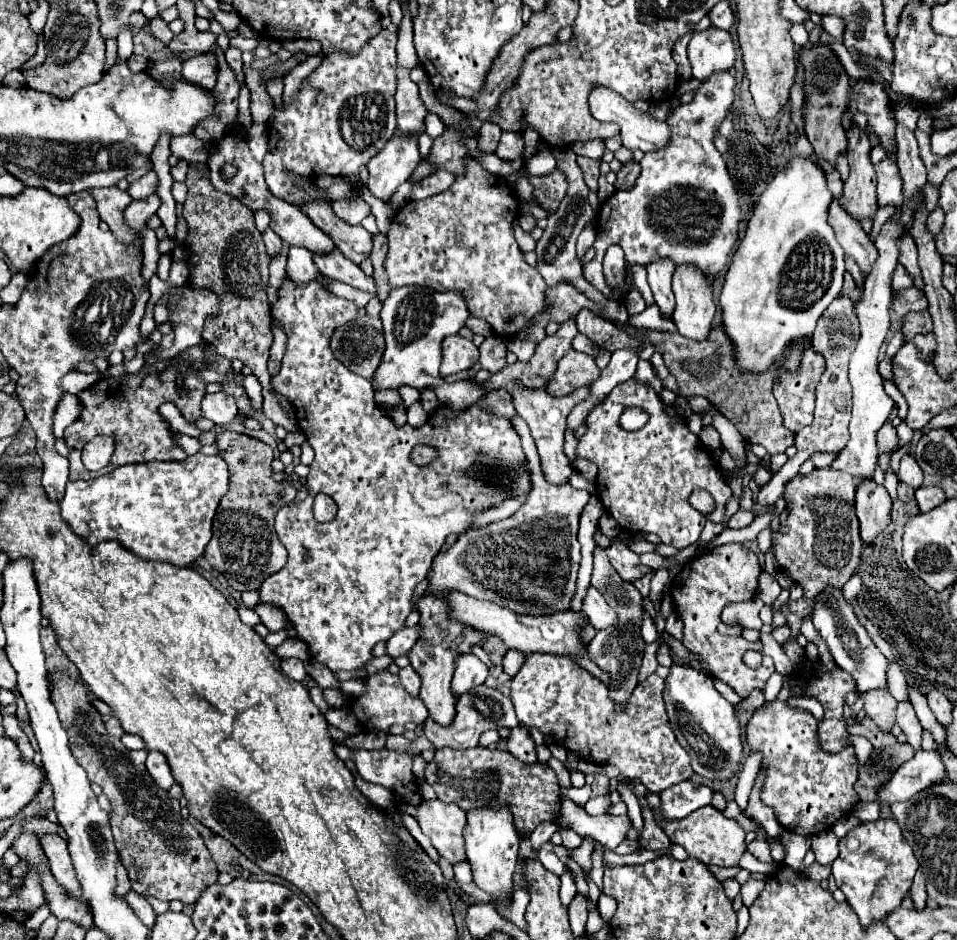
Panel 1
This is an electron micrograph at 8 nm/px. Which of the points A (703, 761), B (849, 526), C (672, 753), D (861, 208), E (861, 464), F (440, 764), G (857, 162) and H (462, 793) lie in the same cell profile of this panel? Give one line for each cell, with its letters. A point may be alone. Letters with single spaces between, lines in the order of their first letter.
A
B
C
D G
E
F H

